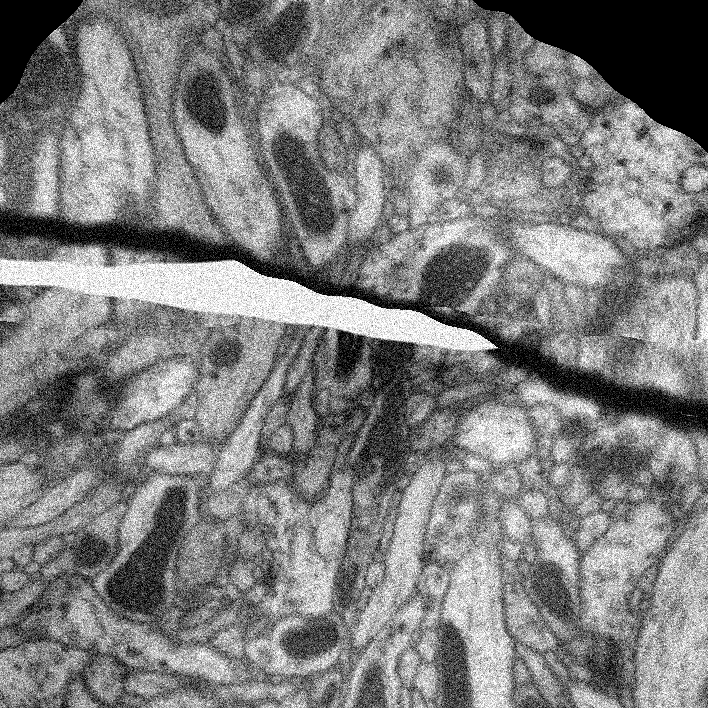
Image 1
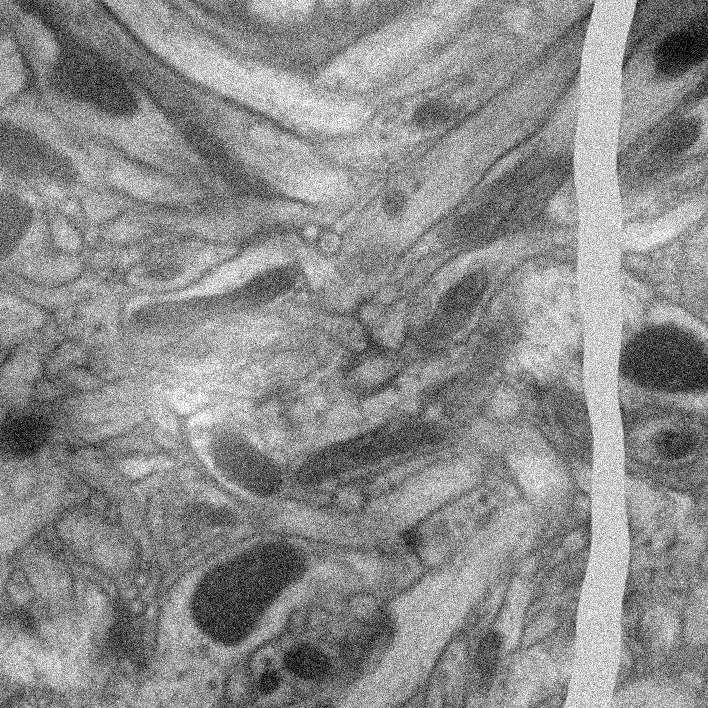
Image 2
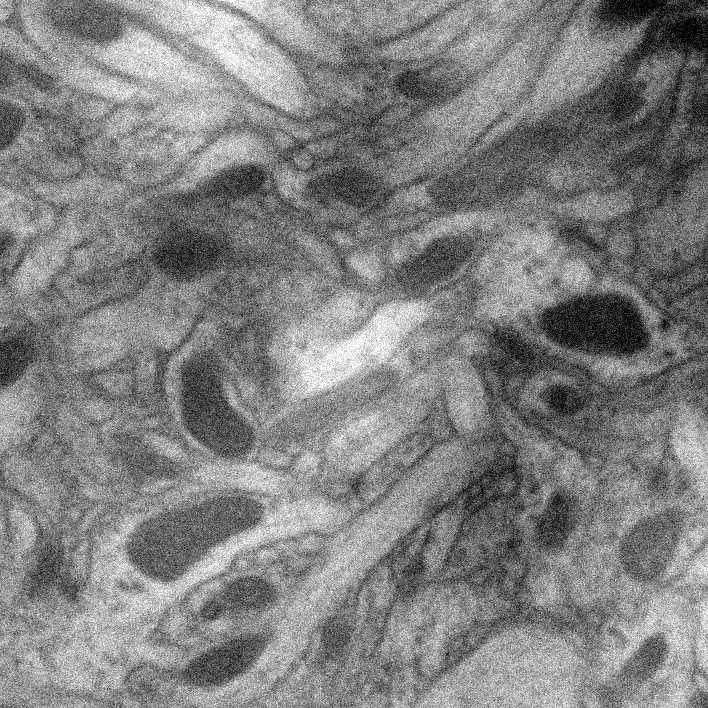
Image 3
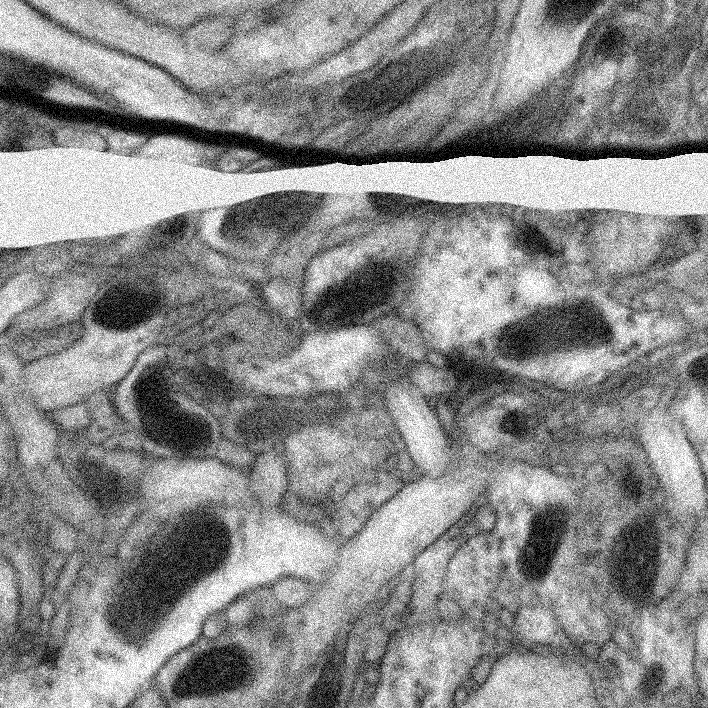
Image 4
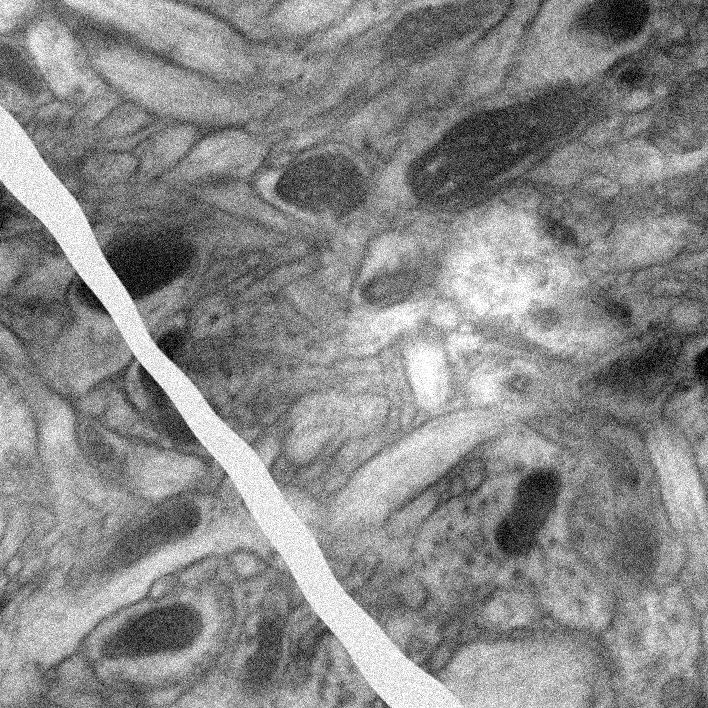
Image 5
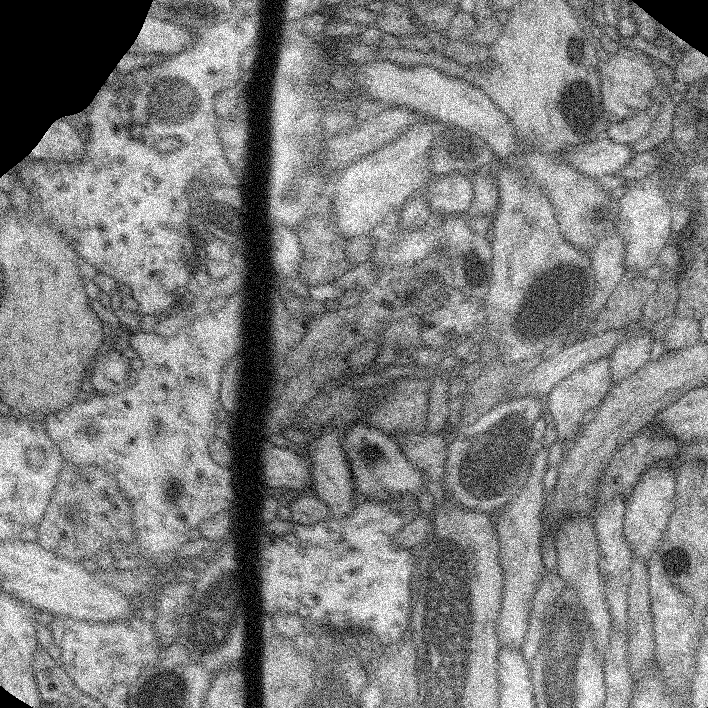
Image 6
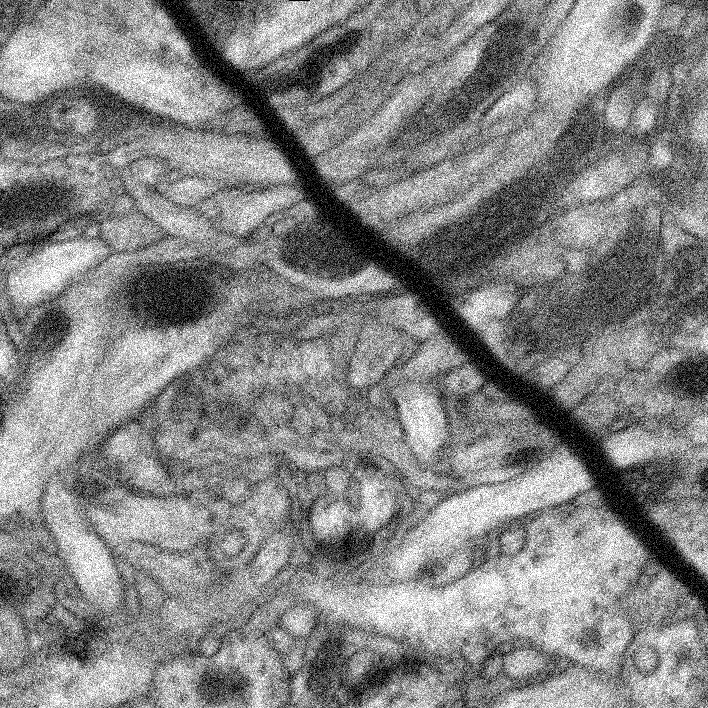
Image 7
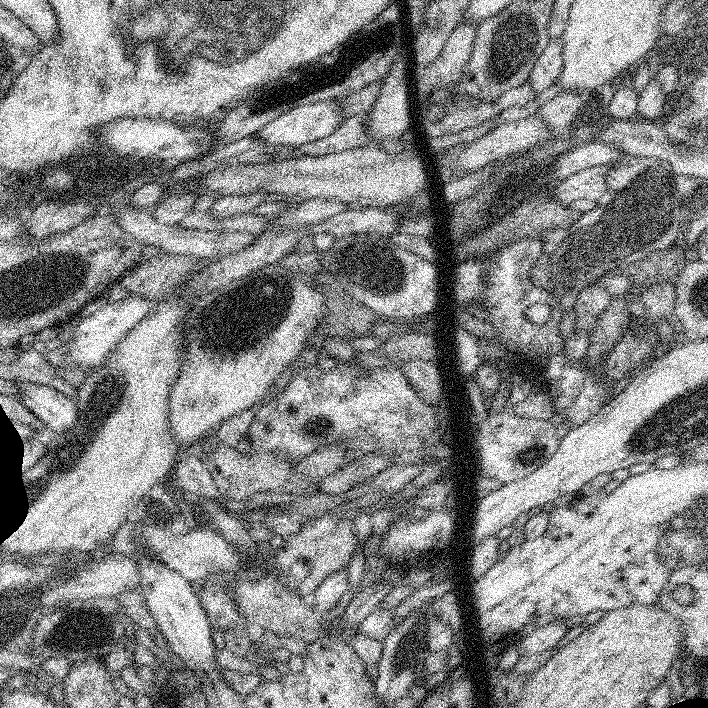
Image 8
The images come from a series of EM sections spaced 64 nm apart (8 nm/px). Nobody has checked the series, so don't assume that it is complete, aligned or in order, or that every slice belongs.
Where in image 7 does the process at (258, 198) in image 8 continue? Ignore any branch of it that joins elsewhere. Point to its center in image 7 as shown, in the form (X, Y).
(187, 191)

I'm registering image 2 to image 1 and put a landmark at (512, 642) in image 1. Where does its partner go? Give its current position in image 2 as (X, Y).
(429, 680)

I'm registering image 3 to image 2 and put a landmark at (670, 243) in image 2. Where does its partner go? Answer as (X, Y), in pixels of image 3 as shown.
(631, 216)

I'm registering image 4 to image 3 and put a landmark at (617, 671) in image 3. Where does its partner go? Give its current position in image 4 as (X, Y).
(619, 702)

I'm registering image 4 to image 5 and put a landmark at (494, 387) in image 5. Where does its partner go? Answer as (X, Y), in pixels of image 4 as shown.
(483, 431)

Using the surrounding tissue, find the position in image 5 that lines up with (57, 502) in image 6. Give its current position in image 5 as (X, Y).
(648, 571)

